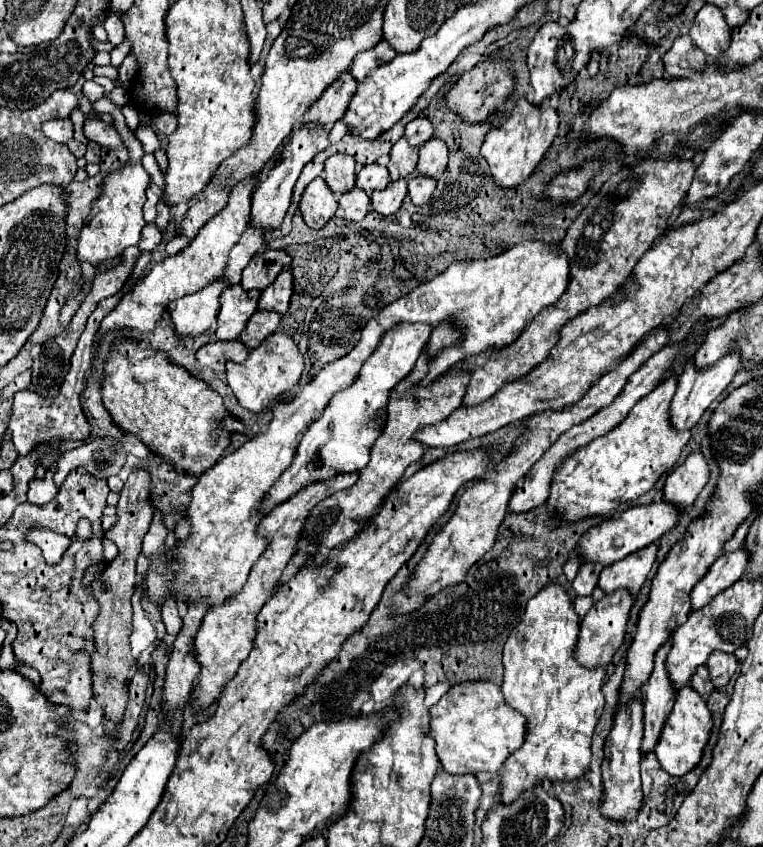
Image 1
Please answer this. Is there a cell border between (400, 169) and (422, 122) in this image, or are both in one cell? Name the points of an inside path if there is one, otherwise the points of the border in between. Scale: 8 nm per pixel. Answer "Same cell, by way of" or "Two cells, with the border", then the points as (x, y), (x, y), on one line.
Two cells, with the border (404, 136), (407, 138), (407, 141), (412, 146), (418, 148)

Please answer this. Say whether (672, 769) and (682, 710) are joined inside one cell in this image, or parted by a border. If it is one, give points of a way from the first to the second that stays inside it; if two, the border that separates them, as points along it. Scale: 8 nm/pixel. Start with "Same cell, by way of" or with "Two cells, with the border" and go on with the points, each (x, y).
Same cell, by way of (670, 766), (686, 747), (689, 718)

